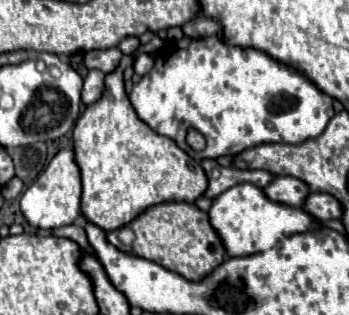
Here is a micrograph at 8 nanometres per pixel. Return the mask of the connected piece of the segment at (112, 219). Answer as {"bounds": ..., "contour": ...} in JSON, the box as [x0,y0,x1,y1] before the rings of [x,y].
{"bounds":[72,35,208,234],"contour":[[[156,35],[134,54],[123,55],[120,66],[106,74],[106,90],[102,98],[84,110],[72,132],[74,160],[82,180],[82,216],[106,234],[124,228],[150,206],[162,202],[196,202],[208,188],[208,178],[202,166],[180,150],[174,140],[156,134],[144,124],[124,92],[122,70],[132,65],[140,54],[155,52],[163,46],[164,42]]]}

